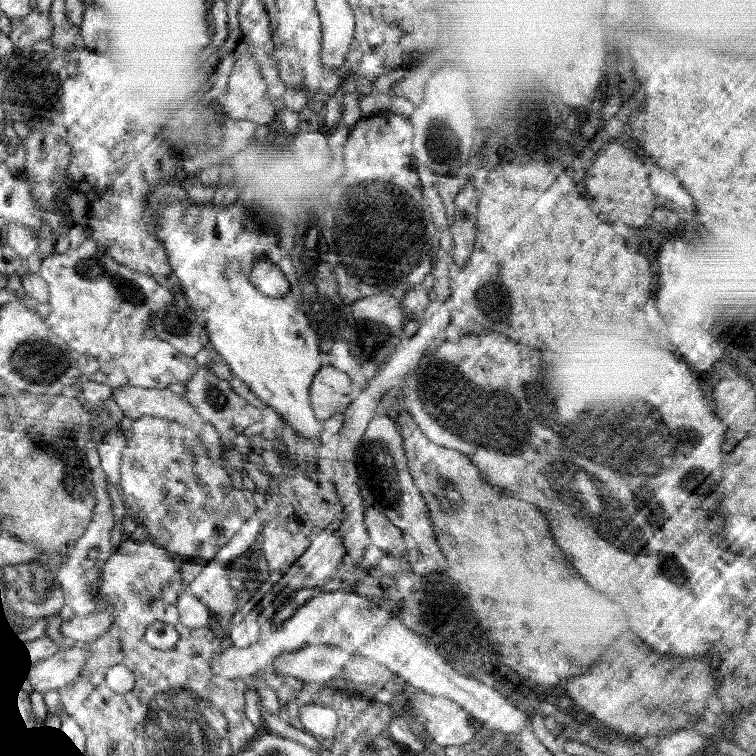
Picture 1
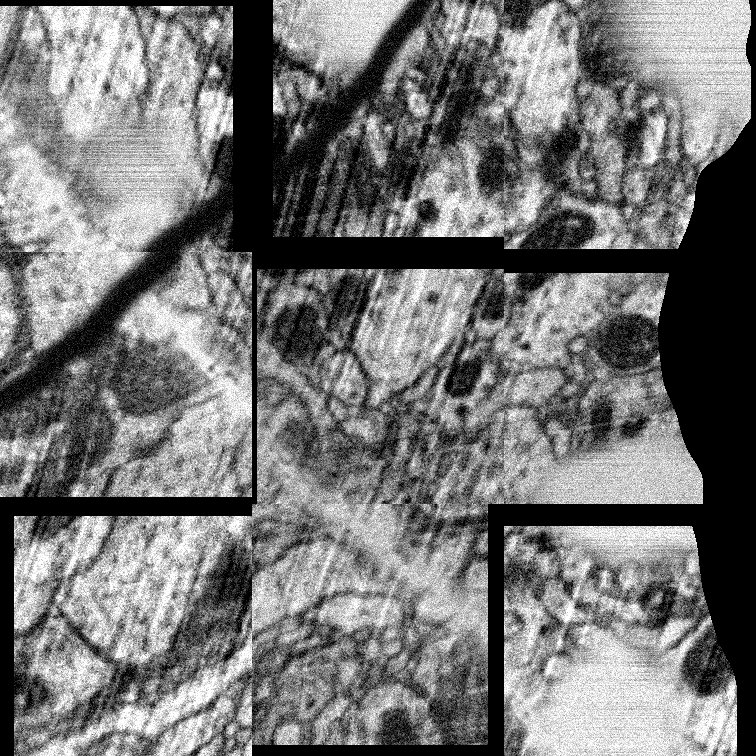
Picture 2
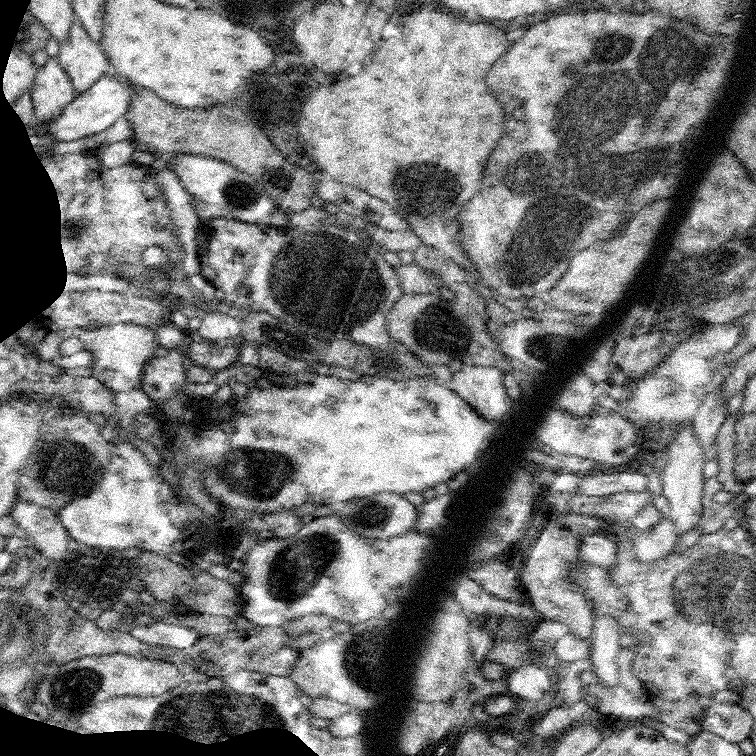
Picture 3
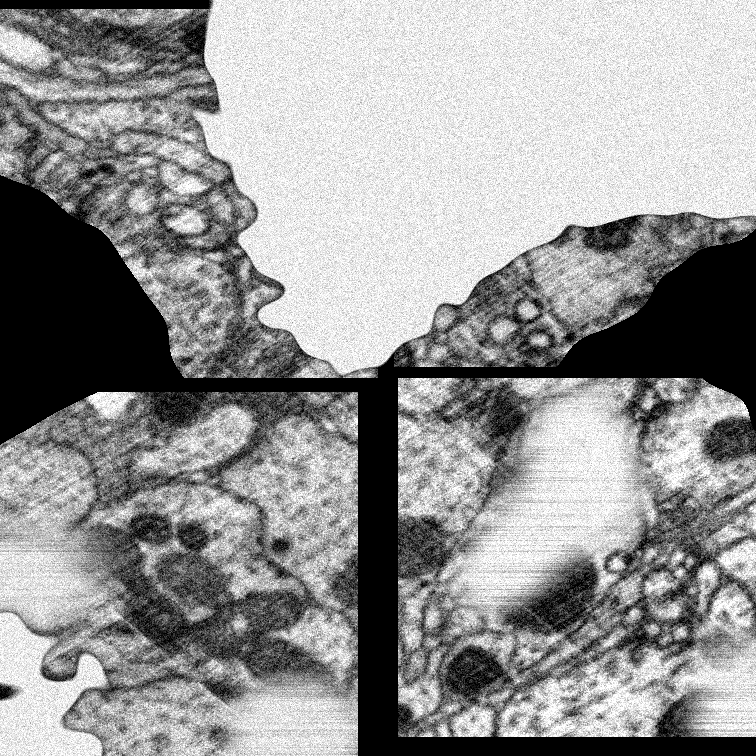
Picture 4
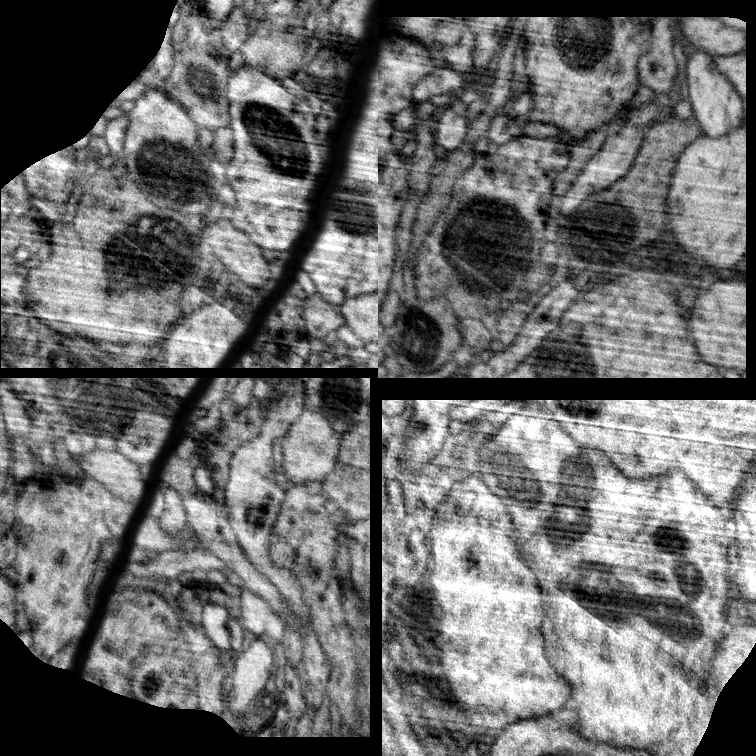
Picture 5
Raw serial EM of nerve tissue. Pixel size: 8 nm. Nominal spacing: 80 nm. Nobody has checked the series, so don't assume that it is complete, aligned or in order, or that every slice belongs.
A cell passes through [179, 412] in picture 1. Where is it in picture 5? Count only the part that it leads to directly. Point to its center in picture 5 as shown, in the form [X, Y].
[243, 256]

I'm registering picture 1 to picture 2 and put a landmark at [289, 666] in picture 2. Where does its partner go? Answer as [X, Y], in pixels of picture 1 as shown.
[375, 712]

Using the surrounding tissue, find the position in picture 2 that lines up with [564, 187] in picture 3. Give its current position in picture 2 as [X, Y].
[111, 386]

